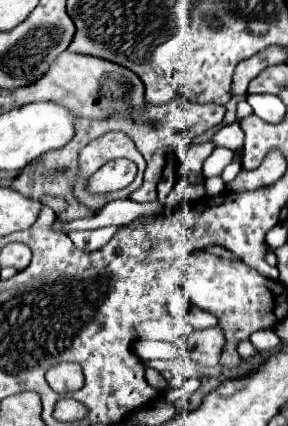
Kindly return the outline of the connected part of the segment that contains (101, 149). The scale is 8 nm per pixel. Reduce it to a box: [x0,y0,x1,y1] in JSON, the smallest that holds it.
[78,132,144,200]

